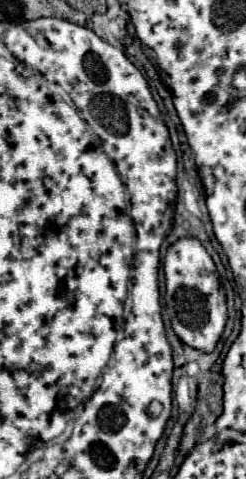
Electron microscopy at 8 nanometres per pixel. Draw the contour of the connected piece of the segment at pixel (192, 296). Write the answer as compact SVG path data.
M180 237L172 243L164 257L164 277L166 277L166 309L172 315L172 329L182 343L212 351L226 325L226 299L216 277L216 265L212 257L202 247L196 237Z

